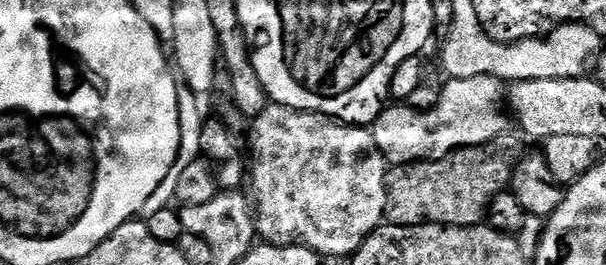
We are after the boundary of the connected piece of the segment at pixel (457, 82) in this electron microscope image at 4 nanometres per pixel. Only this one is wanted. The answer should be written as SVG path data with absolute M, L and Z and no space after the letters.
M453 77L445 84L442 99L438 99L435 109L410 109L404 103L385 108L371 126L374 143L378 143L378 151L382 151L385 162L393 166L409 165L411 161L436 161L453 149L484 145L509 132L509 114L505 106L504 109L500 106L503 97L505 100L506 89L497 77Z

